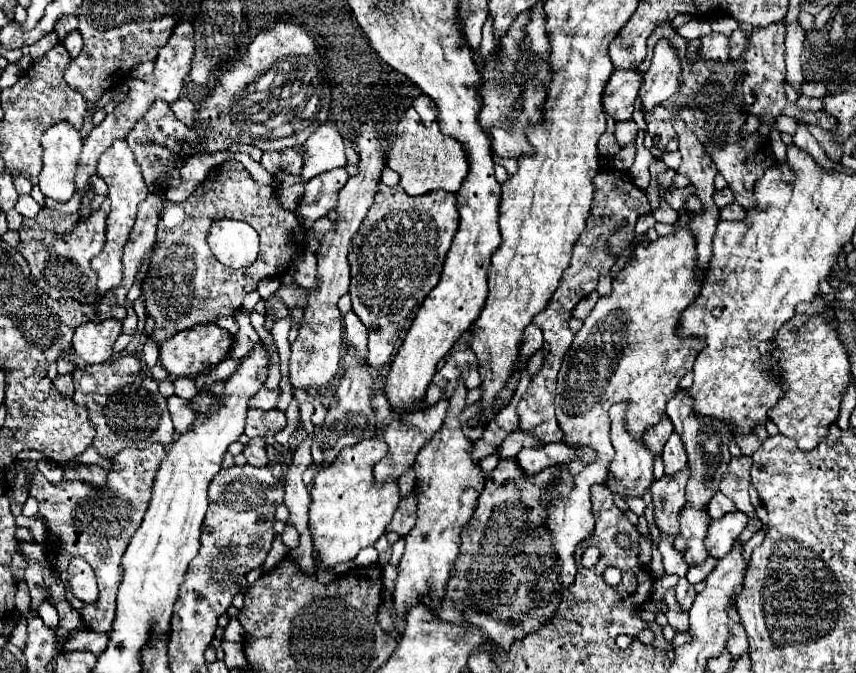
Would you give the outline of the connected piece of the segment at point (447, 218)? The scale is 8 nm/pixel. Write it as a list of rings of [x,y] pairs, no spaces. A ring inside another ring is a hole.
[[[379,182],[375,204],[369,208],[353,236],[353,242],[359,244],[349,252],[351,278],[357,278],[359,282],[359,286],[353,288],[349,284],[349,294],[353,312],[369,332],[369,364],[373,368],[381,368],[391,360],[401,334],[407,334],[421,302],[433,290],[433,284],[439,282],[443,260],[457,224],[459,214],[455,208],[455,194],[433,190],[429,194],[409,196],[399,186],[389,188]],[[363,286],[367,286],[371,294],[377,294],[379,302],[359,302]]]

